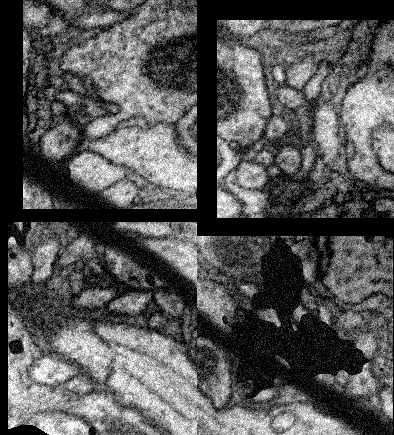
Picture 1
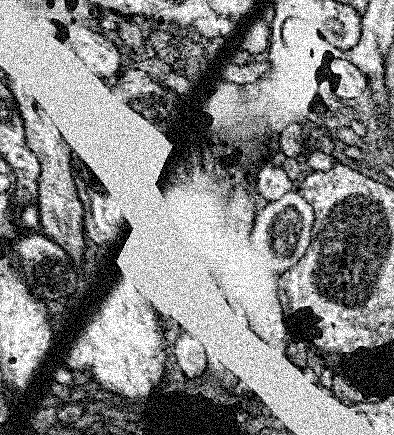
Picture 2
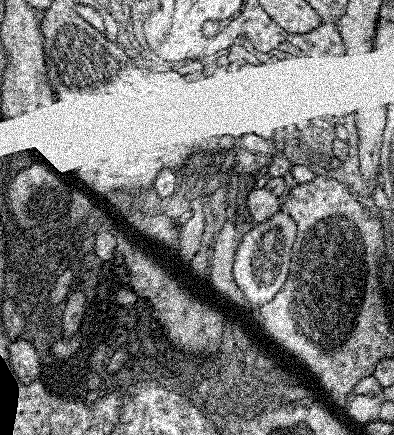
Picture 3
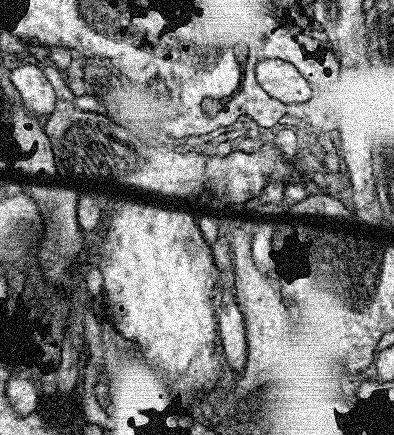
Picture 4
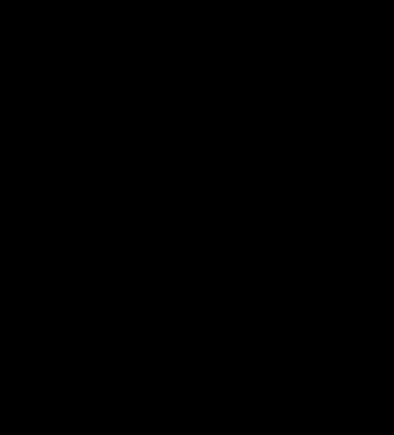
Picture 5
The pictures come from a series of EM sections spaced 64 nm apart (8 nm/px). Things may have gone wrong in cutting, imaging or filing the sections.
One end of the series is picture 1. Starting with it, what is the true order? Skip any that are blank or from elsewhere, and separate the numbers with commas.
1, 2, 3, 4

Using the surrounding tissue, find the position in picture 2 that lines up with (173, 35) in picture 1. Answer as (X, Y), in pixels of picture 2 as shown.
(380, 268)

